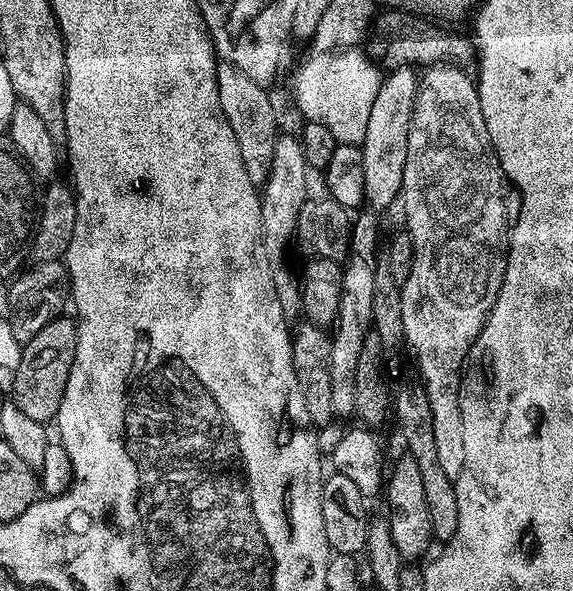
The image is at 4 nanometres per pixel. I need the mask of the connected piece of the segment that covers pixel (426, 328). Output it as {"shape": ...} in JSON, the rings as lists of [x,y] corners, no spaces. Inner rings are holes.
{"shape":[[[454,63],[429,66],[421,74],[418,82],[418,94],[414,100],[412,119],[408,127],[408,159],[404,159],[404,179],[400,194],[400,206],[406,212],[405,232],[410,234],[410,241],[414,244],[414,262],[410,265],[410,274],[401,282],[402,286],[402,318],[404,319],[405,344],[414,352],[414,361],[418,364],[420,384],[428,399],[428,407],[432,407],[432,436],[436,439],[436,455],[440,458],[440,464],[444,475],[451,479],[457,479],[460,471],[464,471],[464,423],[460,419],[460,383],[462,382],[462,370],[466,364],[466,356],[475,339],[486,322],[486,316],[490,313],[492,303],[496,301],[496,295],[500,291],[500,283],[504,279],[506,270],[506,251],[510,247],[510,230],[512,222],[518,218],[518,208],[522,206],[522,198],[512,182],[506,178],[506,173],[500,167],[500,159],[490,142],[488,127],[484,127],[484,115],[480,111],[480,99],[478,87],[473,76],[465,73],[465,68]]]}

